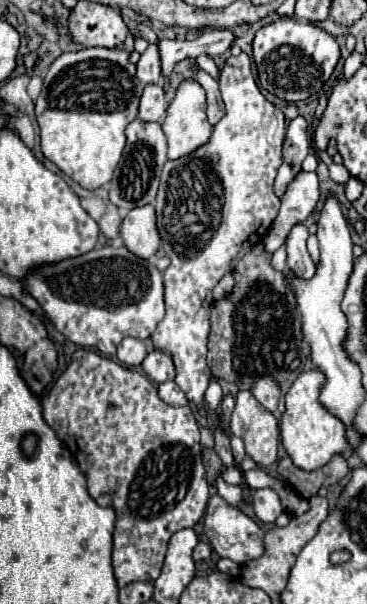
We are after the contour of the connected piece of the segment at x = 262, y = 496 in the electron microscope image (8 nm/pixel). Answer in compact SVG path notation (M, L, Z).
M260 488L254 492L252 498L252 506L256 516L262 522L274 522L280 514L282 514L282 506L280 506L280 498L272 488Z

